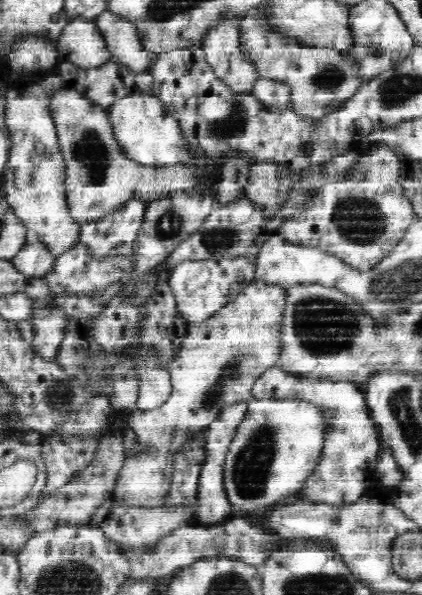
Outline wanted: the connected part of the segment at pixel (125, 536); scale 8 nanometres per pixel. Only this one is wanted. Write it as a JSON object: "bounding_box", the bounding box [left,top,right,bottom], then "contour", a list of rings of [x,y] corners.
{"bounding_box":[89,494,199,551],"contour":[[[195,494],[188,501],[172,503],[172,505],[164,505],[151,510],[138,510],[130,506],[116,504],[116,502],[112,502],[111,498],[108,498],[91,517],[89,523],[104,527],[104,531],[108,531],[108,537],[117,539],[126,549],[129,547],[129,549],[140,551],[144,547],[144,543],[154,543],[156,539],[168,535],[168,533],[178,529],[180,526],[193,524],[198,506],[199,494]]]}

